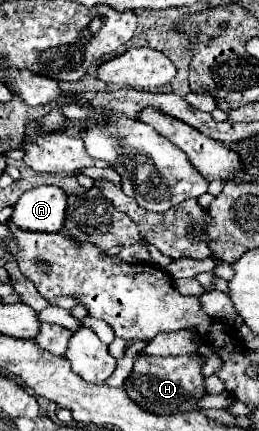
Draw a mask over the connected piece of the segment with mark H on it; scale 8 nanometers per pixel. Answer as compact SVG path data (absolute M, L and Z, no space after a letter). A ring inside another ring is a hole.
M197 353L181 357L137 357L133 373L123 387L127 387L127 393L131 399L135 399L135 403L139 403L139 407L157 415L173 415L179 411L199 409L197 401L205 397L205 379L201 375L201 367L203 359L197 357Z

